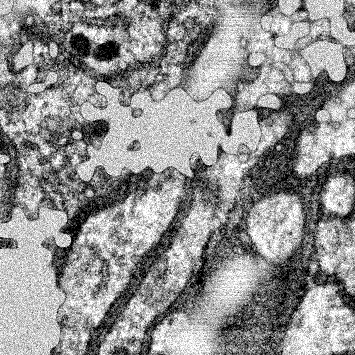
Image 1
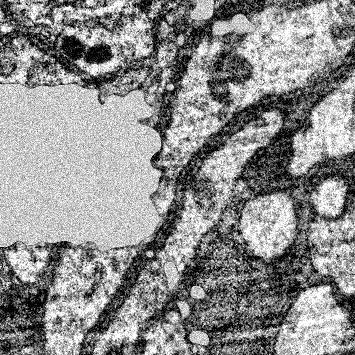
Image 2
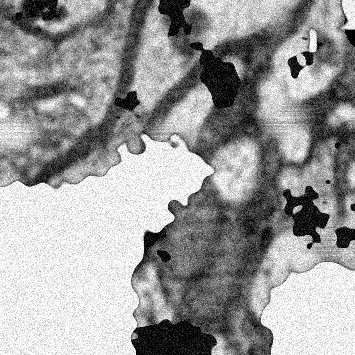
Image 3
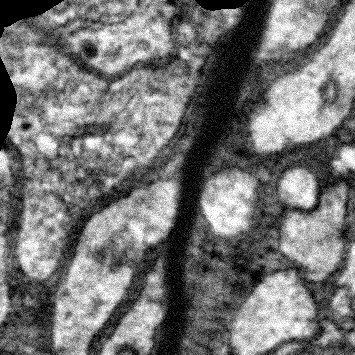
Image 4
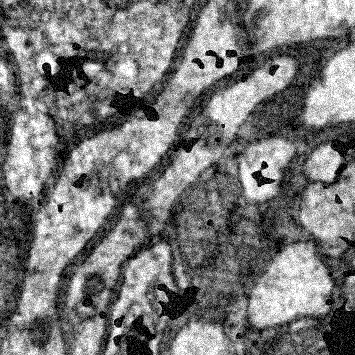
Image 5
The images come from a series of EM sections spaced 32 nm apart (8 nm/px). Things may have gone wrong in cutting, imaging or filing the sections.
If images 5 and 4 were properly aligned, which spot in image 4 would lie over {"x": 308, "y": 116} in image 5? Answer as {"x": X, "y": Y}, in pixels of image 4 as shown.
{"x": 259, "y": 142}

